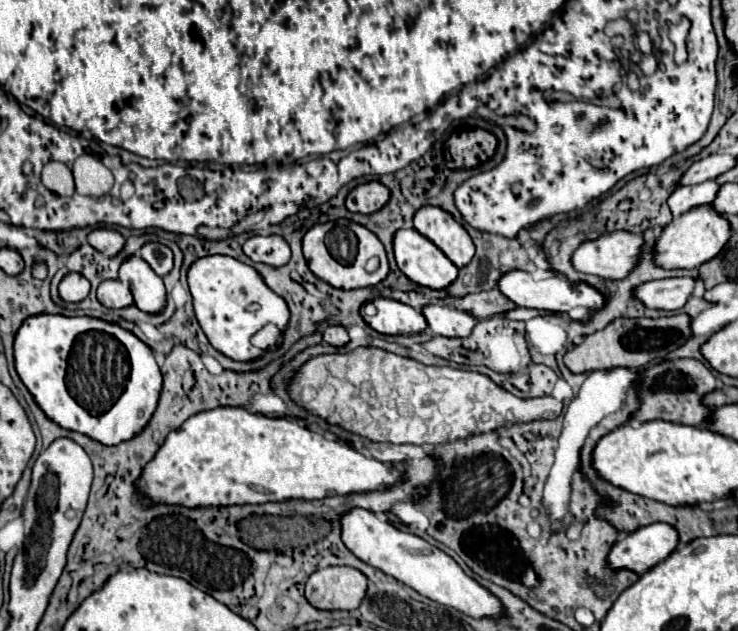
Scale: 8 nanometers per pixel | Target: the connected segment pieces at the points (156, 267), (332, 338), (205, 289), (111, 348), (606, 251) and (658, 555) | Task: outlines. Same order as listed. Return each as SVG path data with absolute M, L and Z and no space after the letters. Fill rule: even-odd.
M149 242L139 250L139 256L153 268L153 272L157 276L167 276L173 270L173 252L163 246L163 244L155 244Z
M333 326L333 328L325 328L323 340L335 348L341 348L341 346L349 344L349 334L343 326Z
M205 256L191 266L187 280L193 294L193 306L199 326L203 328L211 346L231 360L253 362L263 356L263 352L259 352L259 348L251 344L251 338L265 324L273 322L281 326L281 330L287 330L291 314L285 300L281 300L281 296L267 288L261 276L257 276L255 268L229 256ZM251 304L259 304L259 310L249 312L247 308Z
M45 314L25 320L15 336L15 368L21 382L33 394L35 402L49 420L65 430L81 432L105 446L117 446L141 434L141 430L149 424L161 394L161 372L151 348L117 324L87 316L67 318L59 314Z
M619 230L581 244L573 254L573 266L605 280L623 280L639 266L641 252L643 236Z
M649 524L627 534L615 542L609 552L611 568L629 568L637 574L645 574L649 568L665 560L675 550L679 532L671 524Z

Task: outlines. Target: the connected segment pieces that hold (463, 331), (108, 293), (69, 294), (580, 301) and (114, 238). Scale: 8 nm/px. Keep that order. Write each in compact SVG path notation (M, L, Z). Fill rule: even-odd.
M431 304L423 308L423 316L427 318L429 328L437 336L445 336L445 338L465 338L475 326L473 316L469 316L467 312L441 304Z
M105 280L97 288L97 300L111 310L133 306L133 296L125 284L119 280Z
M67 274L59 284L59 296L63 302L81 302L89 296L89 280L81 274Z
M513 270L513 272L507 272L505 276L501 276L499 290L521 308L539 308L539 310L553 310L553 312L569 312L577 306L597 312L607 302L605 296L591 284L569 282L567 278L559 278L559 276L549 278L549 280L535 280L529 272L523 272L523 270Z
M93 230L87 240L95 250L105 254L107 258L115 258L125 248L125 238L115 230Z

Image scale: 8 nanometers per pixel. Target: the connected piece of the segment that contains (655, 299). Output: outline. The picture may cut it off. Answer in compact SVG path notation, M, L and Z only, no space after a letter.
M695 278L653 280L653 282L641 284L641 288L637 288L637 298L649 308L679 310L693 296L695 284L697 284Z

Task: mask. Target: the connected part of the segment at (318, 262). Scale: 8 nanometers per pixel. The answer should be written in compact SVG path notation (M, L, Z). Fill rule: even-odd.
M337 220L337 222L313 226L303 238L303 254L309 264L309 270L319 280L323 280L329 286L339 288L339 290L357 290L357 288L377 286L389 274L387 252L383 248L383 244L379 242L379 238L365 226L359 226L349 220ZM371 258L379 258L379 268L375 272L365 270L365 266Z

